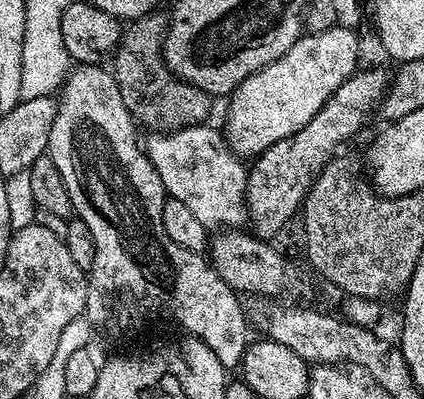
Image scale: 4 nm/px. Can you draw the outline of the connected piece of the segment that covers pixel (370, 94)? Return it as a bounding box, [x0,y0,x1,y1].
[246,68,391,239]

